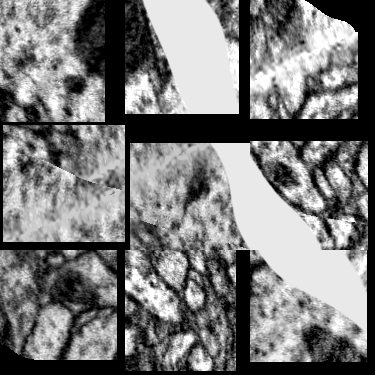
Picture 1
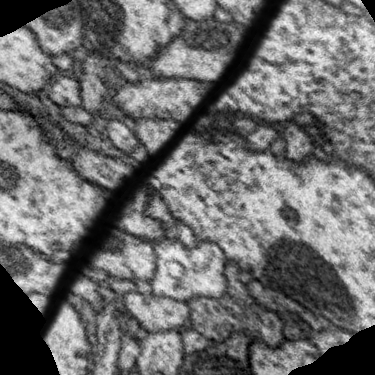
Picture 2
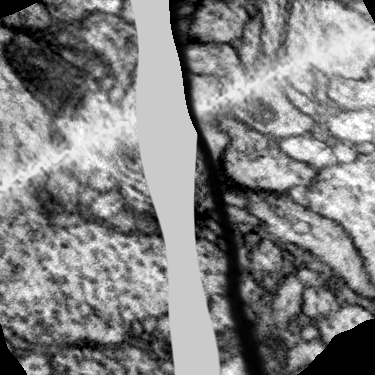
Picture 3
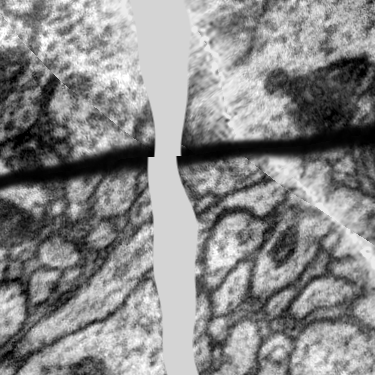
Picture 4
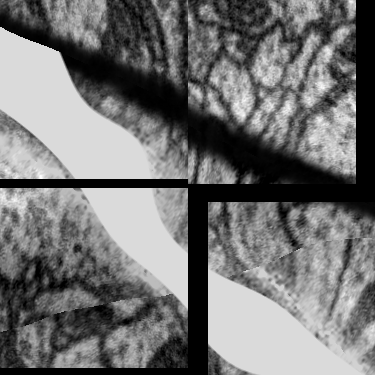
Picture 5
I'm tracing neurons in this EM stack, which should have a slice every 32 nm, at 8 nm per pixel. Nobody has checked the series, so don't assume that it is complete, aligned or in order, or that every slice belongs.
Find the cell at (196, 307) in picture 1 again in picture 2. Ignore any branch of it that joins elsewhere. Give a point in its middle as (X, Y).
(122, 137)

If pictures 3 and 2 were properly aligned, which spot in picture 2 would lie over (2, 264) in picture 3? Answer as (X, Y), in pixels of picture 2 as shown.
(358, 75)

